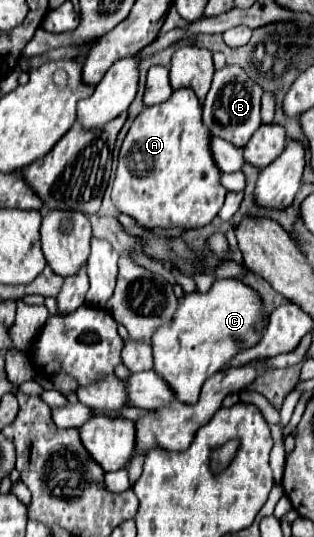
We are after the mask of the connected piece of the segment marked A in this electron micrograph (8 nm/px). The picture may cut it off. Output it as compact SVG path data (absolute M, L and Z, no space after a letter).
M185 87L185 89L177 89L173 91L173 95L169 97L169 101L163 101L161 105L151 105L151 107L145 107L137 117L135 121L131 123L129 131L127 131L127 137L121 145L121 151L119 151L119 165L117 165L117 171L115 171L115 181L113 181L113 191L111 191L111 199L115 203L115 207L119 209L119 213L125 213L125 215L131 215L133 219L137 219L139 225L143 227L165 227L165 229L173 229L173 227L181 227L181 229L197 229L197 227L203 227L207 223L211 223L215 219L215 215L219 213L219 209L223 207L223 201L225 201L225 187L221 185L221 169L217 169L217 165L213 165L213 155L209 153L209 141L211 141L211 133L209 129L205 129L205 123L201 121L201 103L197 101L197 95L193 93L193 89Z

